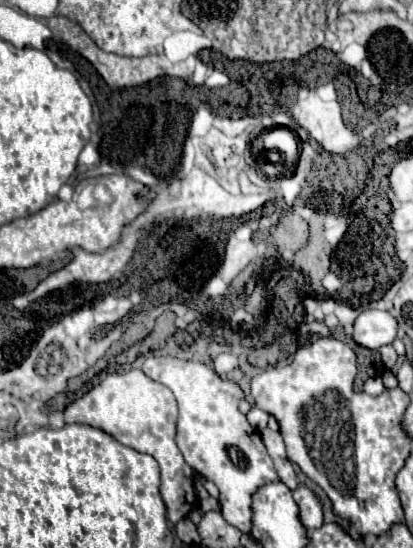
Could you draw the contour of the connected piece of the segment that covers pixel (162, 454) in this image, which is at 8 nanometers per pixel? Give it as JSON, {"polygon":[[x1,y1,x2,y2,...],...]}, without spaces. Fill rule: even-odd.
{"polygon":[[132,368,126,374,110,374,106,376,98,386,94,386,88,394,84,394,82,398,74,400,72,404,66,406,64,410,64,418,68,424,88,424,94,428,104,430,106,434,114,436,120,444,134,448,136,452,148,454,152,458,156,458,158,466,160,466,160,474,162,474,162,498,166,504,166,516,172,524,176,524,178,520,182,520,190,510,196,508,198,504,198,496,194,490,194,470,186,464,186,460,182,458,182,452,176,446,176,420,178,420,178,406,174,400,174,394,164,386,158,384,154,380,150,380,142,370]]}

